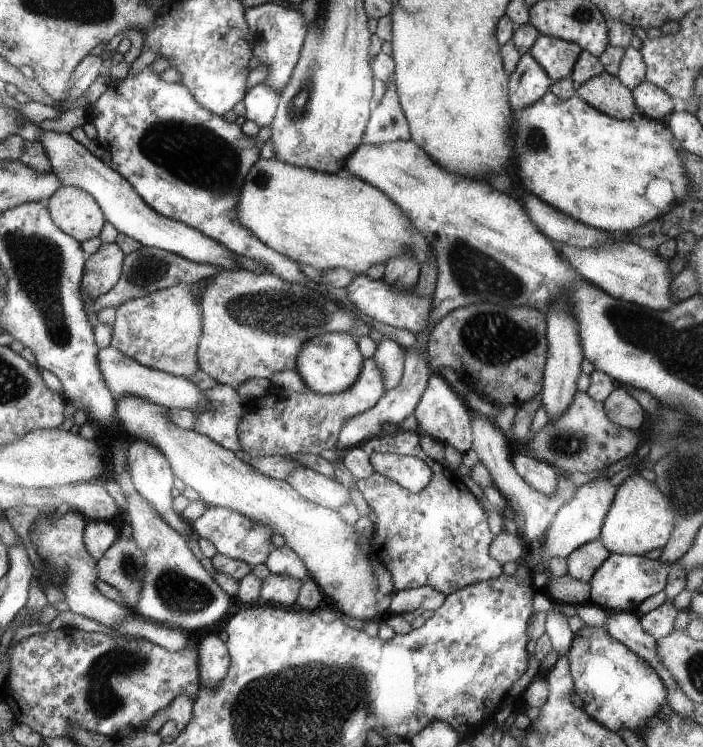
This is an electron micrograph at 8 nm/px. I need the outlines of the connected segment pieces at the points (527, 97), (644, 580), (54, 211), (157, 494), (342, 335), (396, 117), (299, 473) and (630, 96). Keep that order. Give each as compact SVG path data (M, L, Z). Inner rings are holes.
M529 52L522 55L522 60L514 73L510 74L510 103L515 111L521 111L538 102L555 84L547 71L539 65Z
M611 553L611 556L599 566L598 572L589 581L591 602L609 612L636 613L646 598L650 598L666 588L668 572L670 572L668 564L662 563L658 559Z
M60 187L46 201L46 205L60 230L67 232L81 244L98 237L107 219L95 198L80 187Z
M133 439L128 452L127 463L132 484L134 484L140 496L143 496L178 534L181 534L185 539L192 536L196 539L197 536L194 534L191 525L172 509L173 497L171 492L175 474L166 455L162 451L159 451L157 446L150 441Z
M347 332L324 333L314 337L303 346L298 356L298 369L295 371L311 391L320 394L339 393L350 389L362 374L366 361L358 349L358 339Z
M394 81L385 84L386 90L378 105L375 105L368 122L366 142L382 144L410 138L409 124L399 103Z
M300 466L286 480L310 502L335 511L339 511L350 500L350 491L340 481L313 471L310 467Z
M606 72L581 84L576 95L596 107L596 110L617 119L632 119L636 112L637 103L631 88L624 86L618 77Z

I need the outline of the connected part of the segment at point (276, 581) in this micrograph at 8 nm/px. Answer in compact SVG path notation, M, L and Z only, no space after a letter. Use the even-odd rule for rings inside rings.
M270 573L262 580L260 602L272 606L292 606L296 603L302 585L306 582L286 575Z

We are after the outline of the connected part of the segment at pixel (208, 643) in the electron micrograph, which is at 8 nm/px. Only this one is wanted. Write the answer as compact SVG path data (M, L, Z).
M206 632L199 644L199 669L202 684L219 685L231 668L231 655L227 643L218 635Z

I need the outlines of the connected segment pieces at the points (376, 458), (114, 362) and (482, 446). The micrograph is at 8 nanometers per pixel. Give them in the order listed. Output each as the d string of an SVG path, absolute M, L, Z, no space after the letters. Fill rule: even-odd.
M373 452L369 454L369 461L375 473L393 478L412 493L428 488L429 480L433 477L430 467L418 457L395 452Z
M110 345L99 350L98 362L104 380L106 380L108 388L116 398L120 395L136 395L137 398L148 399L152 404L156 403L168 408L168 410L186 409L195 411L209 407L205 391L194 386L186 377L177 377L164 371L145 367Z
M471 410L471 429L474 431L474 444L472 444L471 448L477 452L479 460L482 461L489 470L491 482L502 494L506 506L509 509L509 514L512 516L517 514L517 512L522 512L523 514L524 538L528 540L528 542L532 540L542 541L558 510L562 508L565 502L568 502L574 496L577 489L575 484L564 475L560 475L557 489L551 495L541 493L533 486L530 486L518 472L516 472L511 461L510 452L508 452L510 440L502 433L502 430L496 425L494 419L491 420L486 415Z

